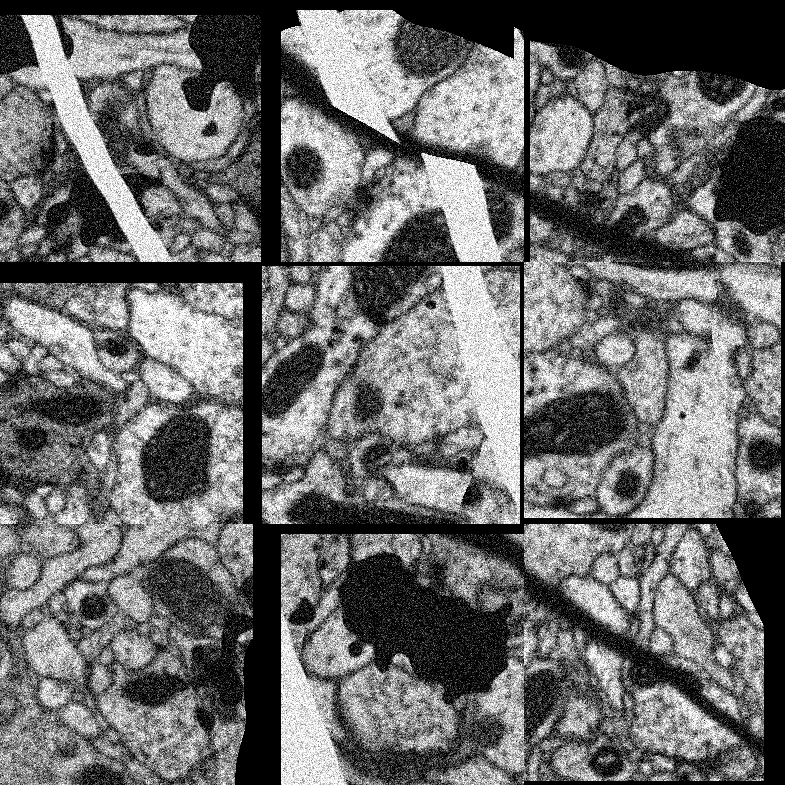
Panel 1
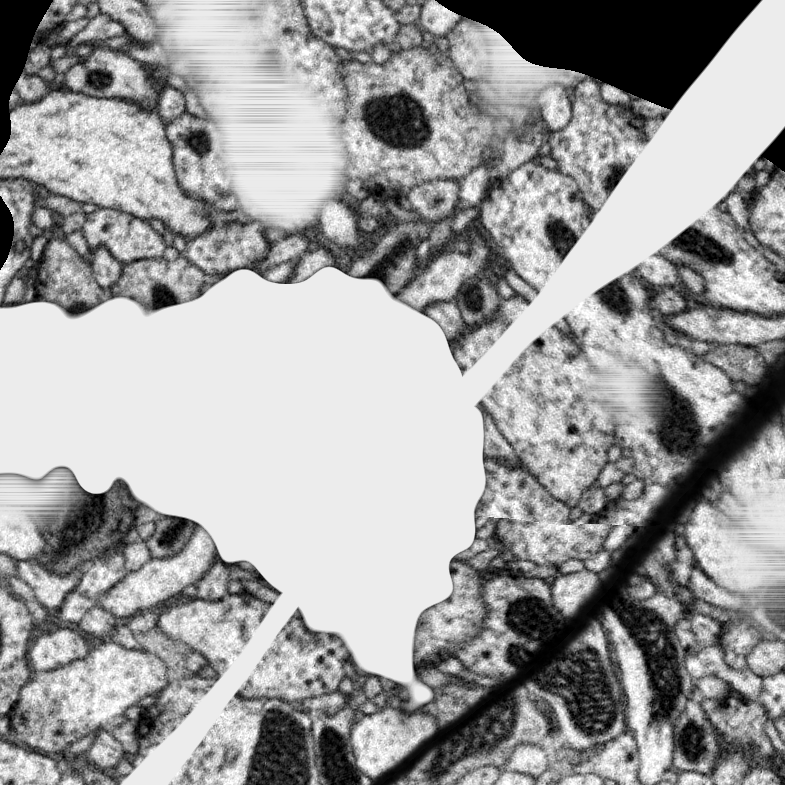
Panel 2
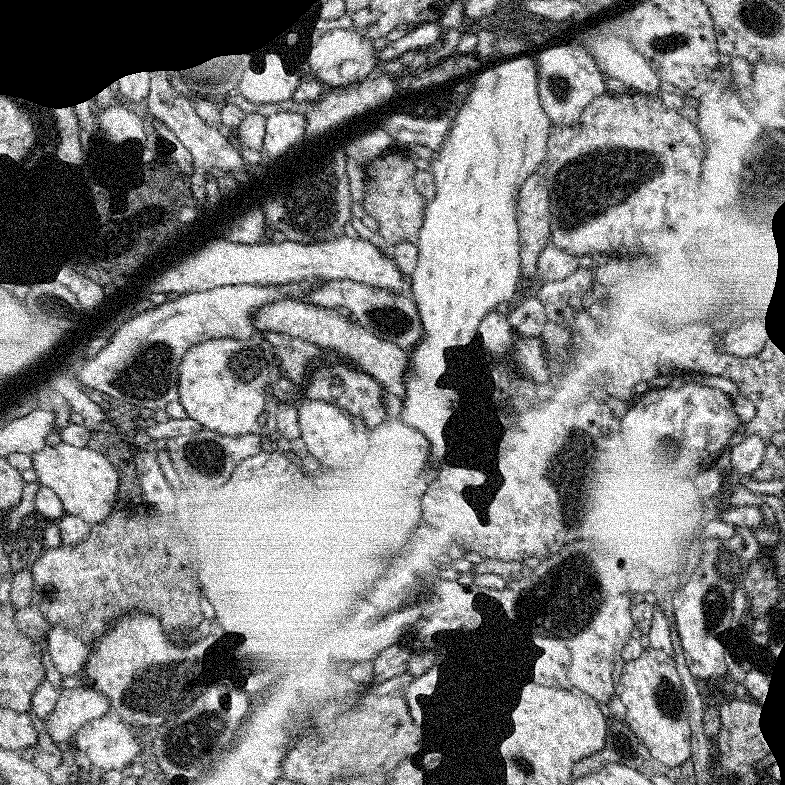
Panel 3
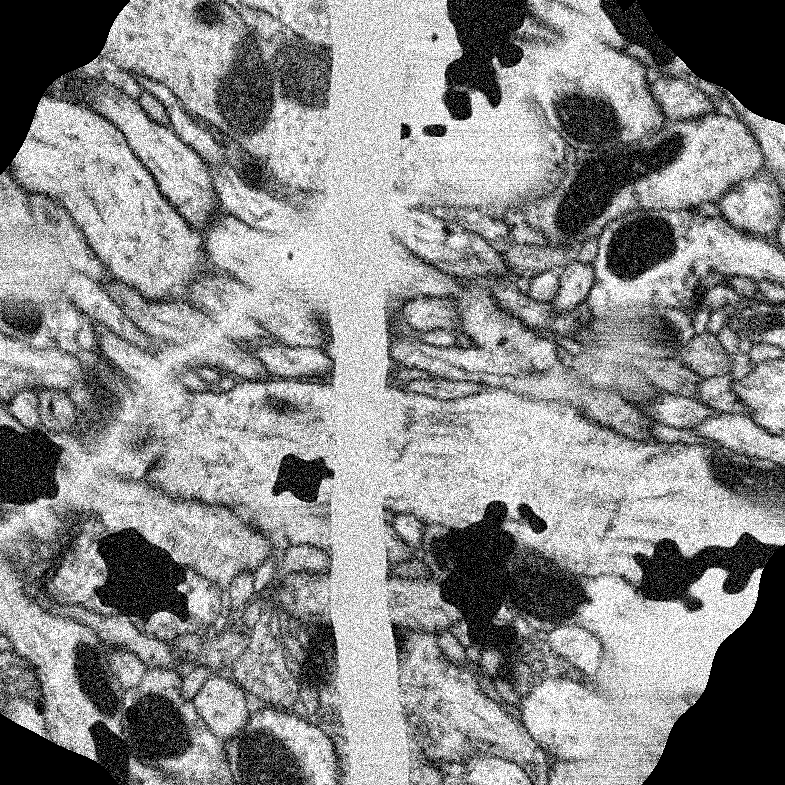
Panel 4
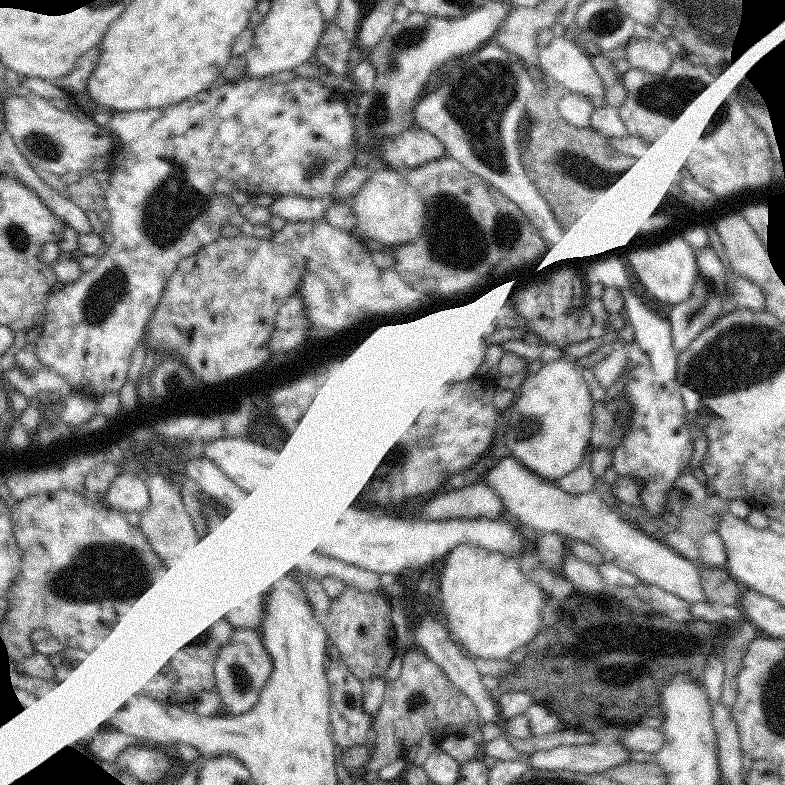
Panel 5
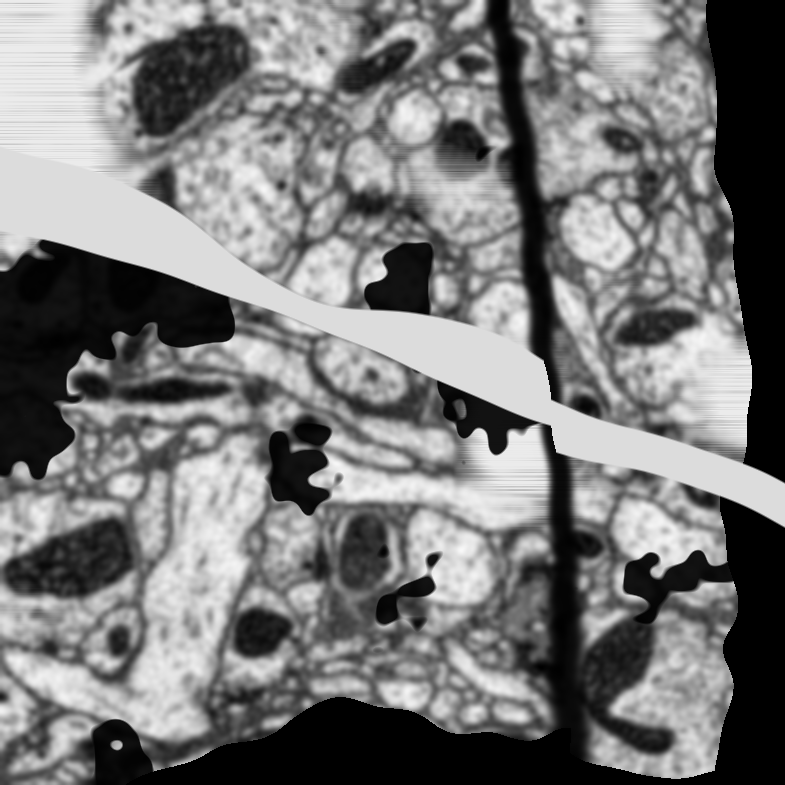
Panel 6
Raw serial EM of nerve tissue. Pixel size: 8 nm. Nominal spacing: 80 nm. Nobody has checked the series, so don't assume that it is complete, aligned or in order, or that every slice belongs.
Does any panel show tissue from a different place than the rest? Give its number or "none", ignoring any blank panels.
4

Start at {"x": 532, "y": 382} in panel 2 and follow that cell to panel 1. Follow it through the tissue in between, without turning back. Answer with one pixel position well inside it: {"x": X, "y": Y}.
{"x": 439, "y": 366}

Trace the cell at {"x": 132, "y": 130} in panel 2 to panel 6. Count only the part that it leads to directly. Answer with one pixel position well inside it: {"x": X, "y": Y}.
{"x": 219, "y": 496}

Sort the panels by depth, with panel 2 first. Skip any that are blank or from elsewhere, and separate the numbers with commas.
2, 5, 1, 6, 3

